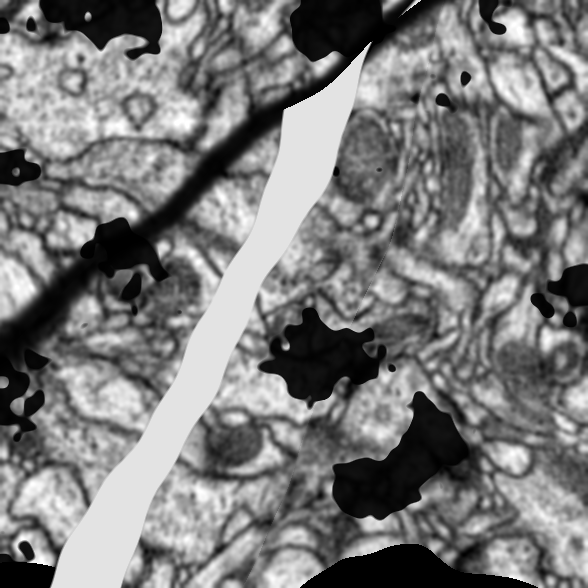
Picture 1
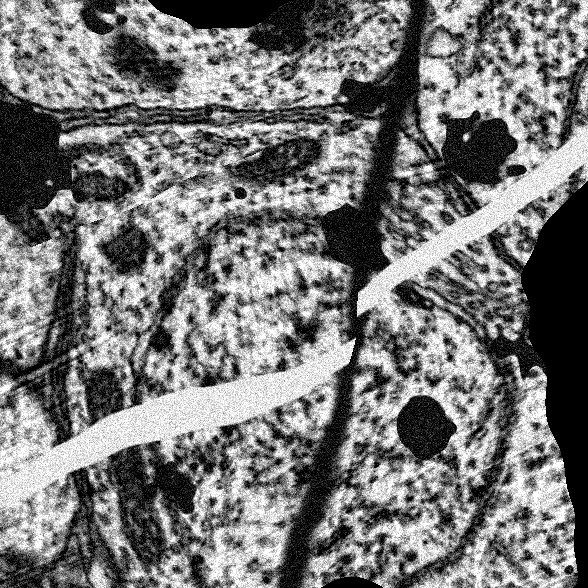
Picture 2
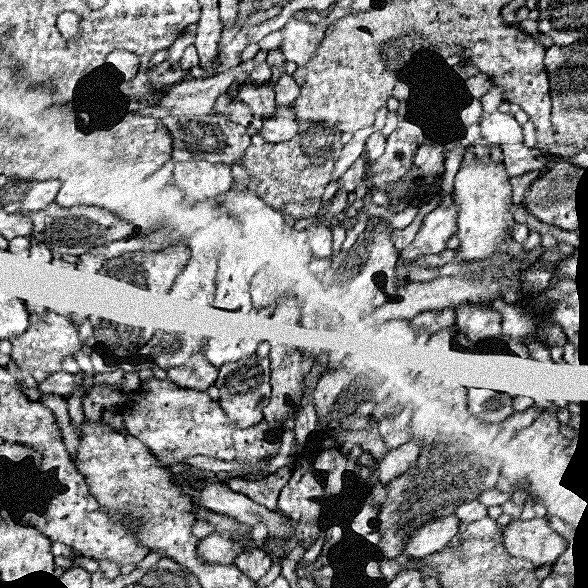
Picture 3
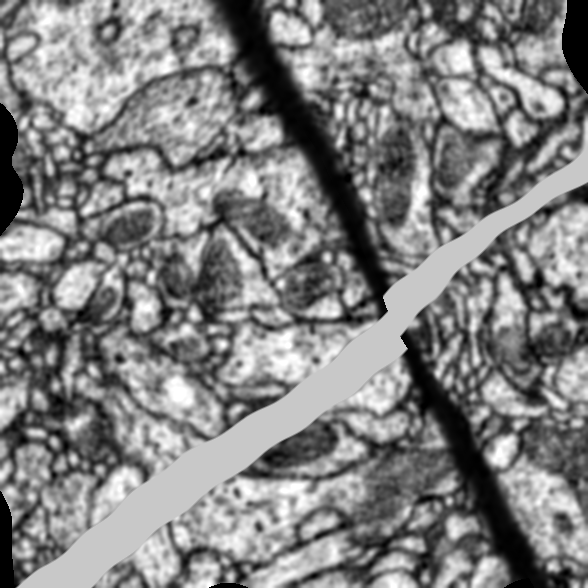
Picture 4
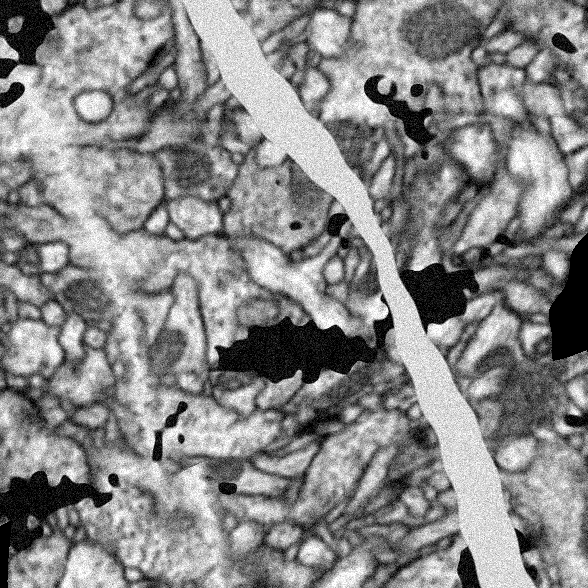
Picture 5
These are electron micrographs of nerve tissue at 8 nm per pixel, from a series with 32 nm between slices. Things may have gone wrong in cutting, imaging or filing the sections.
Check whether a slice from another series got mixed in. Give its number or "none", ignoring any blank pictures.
2

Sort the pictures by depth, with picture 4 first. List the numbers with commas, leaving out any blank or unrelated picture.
4, 1, 5, 3

